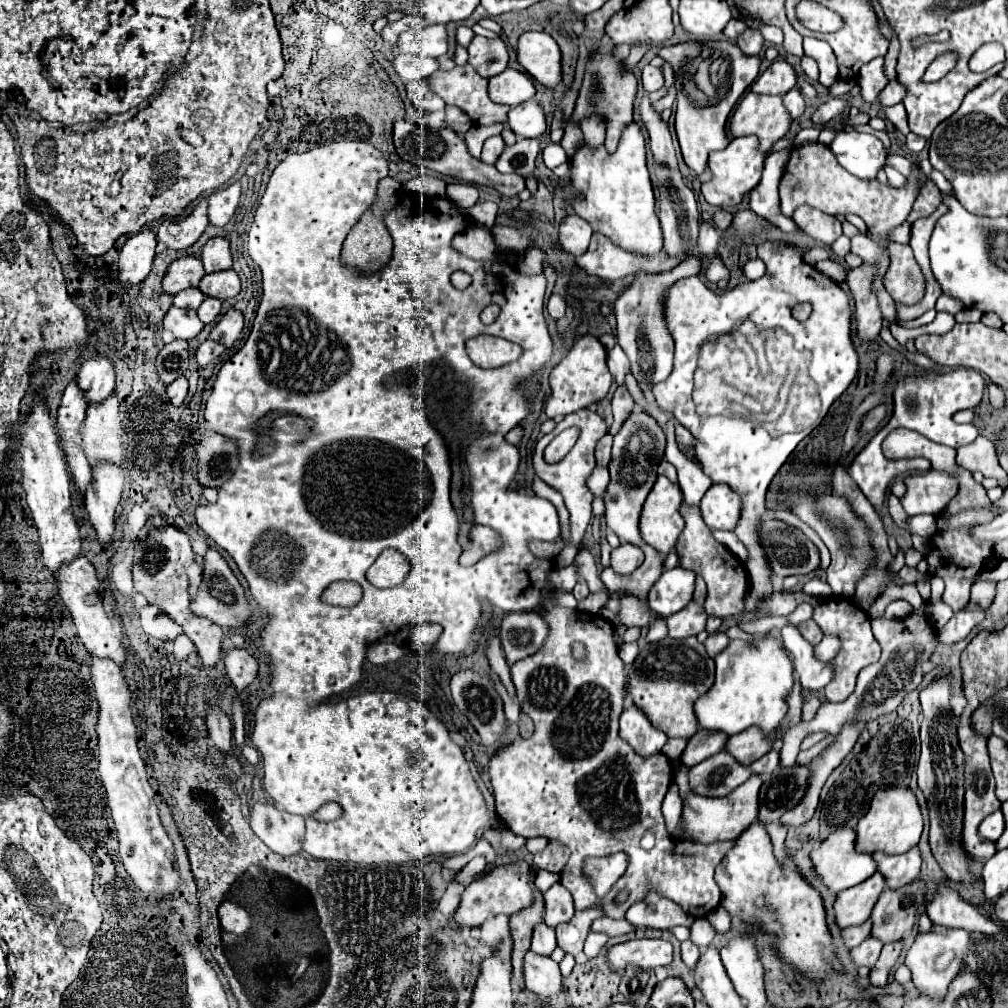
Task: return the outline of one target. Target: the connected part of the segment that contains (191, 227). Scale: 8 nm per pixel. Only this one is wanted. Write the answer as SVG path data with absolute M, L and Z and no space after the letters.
M201 199L183 221L175 221L173 217L163 219L163 223L157 231L157 241L163 241L167 247L171 247L175 251L187 249L201 237L201 233L205 231L207 225L209 225L207 199Z

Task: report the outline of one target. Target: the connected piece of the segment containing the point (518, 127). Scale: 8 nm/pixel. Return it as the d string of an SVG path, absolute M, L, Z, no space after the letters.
M529 99L509 111L509 127L521 137L539 137L547 129L545 109L535 99Z

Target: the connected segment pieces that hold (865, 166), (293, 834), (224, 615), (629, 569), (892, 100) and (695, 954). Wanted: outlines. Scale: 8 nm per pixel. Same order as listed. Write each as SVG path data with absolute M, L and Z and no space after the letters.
M839 131L829 145L837 161L855 177L863 181L877 179L877 173L885 167L887 151L875 135L857 131Z
M257 803L249 815L255 835L279 855L299 855L305 839L305 819L289 815L271 803Z
M207 547L207 553L203 557L203 579L201 579L201 587L197 589L197 595L191 599L191 609L193 615L207 617L221 627L241 627L249 617L249 605L241 583L229 569L227 561L213 547Z
M619 545L611 551L611 569L619 575L631 575L643 563L643 551L635 545Z
M893 79L893 81L889 81L887 87L881 91L881 97L879 97L879 99L881 99L883 105L895 105L895 103L901 103L905 95L907 95L905 85L899 83L897 79Z
M691 939L683 941L683 943L681 943L681 957L683 957L683 961L693 969L695 963L697 963L697 959L699 959L699 947L697 947Z

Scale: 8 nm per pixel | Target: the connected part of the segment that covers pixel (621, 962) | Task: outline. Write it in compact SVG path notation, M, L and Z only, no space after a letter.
M635 939L613 945L607 951L607 963L613 973L623 975L627 965L643 971L651 971L659 965L669 965L673 961L673 945L665 939Z

